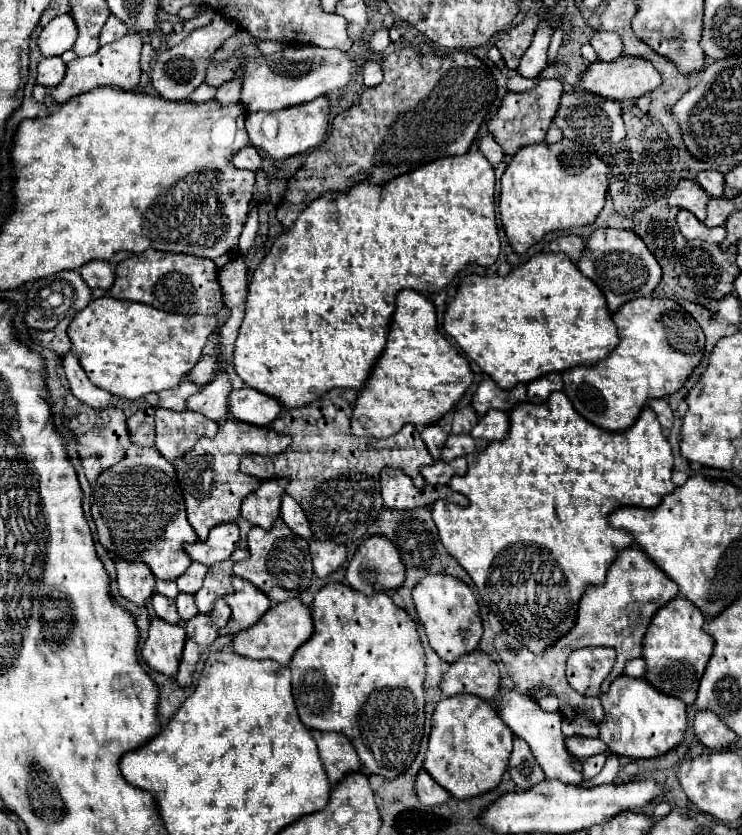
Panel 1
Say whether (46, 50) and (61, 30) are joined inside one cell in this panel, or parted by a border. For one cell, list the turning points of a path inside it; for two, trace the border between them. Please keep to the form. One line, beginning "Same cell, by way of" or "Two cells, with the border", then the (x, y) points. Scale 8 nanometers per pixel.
Same cell, by way of (57, 40)

